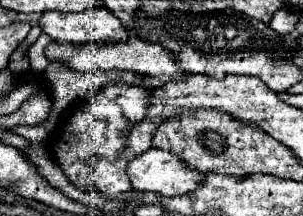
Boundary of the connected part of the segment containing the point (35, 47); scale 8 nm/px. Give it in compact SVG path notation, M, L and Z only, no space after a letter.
M42 33L38 40L29 48L28 55L30 64L35 65L35 70L39 72L45 71L50 61L45 57L44 51L48 44L51 42L51 38Z

